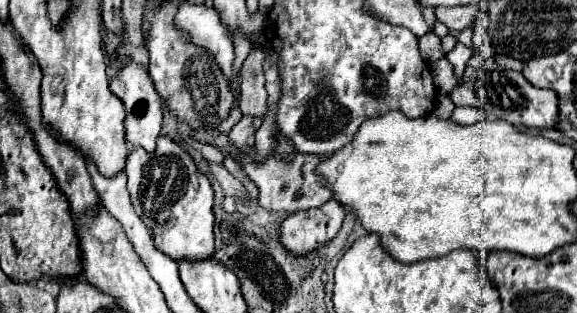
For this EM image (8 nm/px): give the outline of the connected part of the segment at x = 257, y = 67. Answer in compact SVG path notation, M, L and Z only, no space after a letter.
M258 50L248 54L242 66L242 86L240 86L240 110L248 116L262 116L266 108L266 88L262 72L264 54Z

